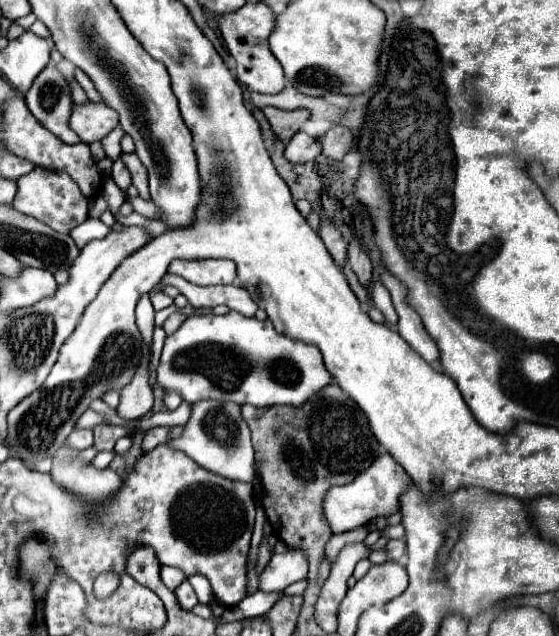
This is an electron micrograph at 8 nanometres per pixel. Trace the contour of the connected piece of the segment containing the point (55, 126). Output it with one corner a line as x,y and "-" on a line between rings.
47,66
33,80
33,86
25,96
25,104
29,112
39,120
39,124
51,130
57,138
67,144
81,142
81,138
67,126
73,102
67,80
57,72
57,68

